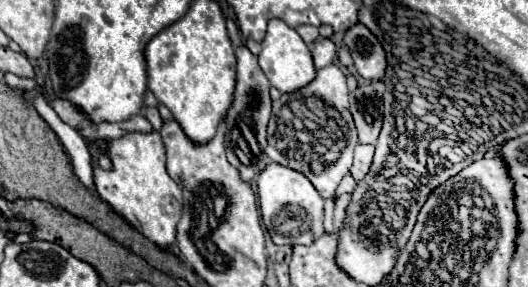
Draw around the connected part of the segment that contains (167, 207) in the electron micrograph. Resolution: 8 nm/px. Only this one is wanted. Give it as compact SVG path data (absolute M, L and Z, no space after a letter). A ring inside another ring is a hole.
M153 129L149 133L125 133L123 137L109 141L95 139L87 141L87 149L91 153L93 181L99 197L107 201L117 213L121 213L149 241L157 243L159 247L169 247L175 241L175 225L181 217L183 197L181 187L165 171L165 145L161 133ZM101 155L111 159L111 169L103 169L99 165Z

